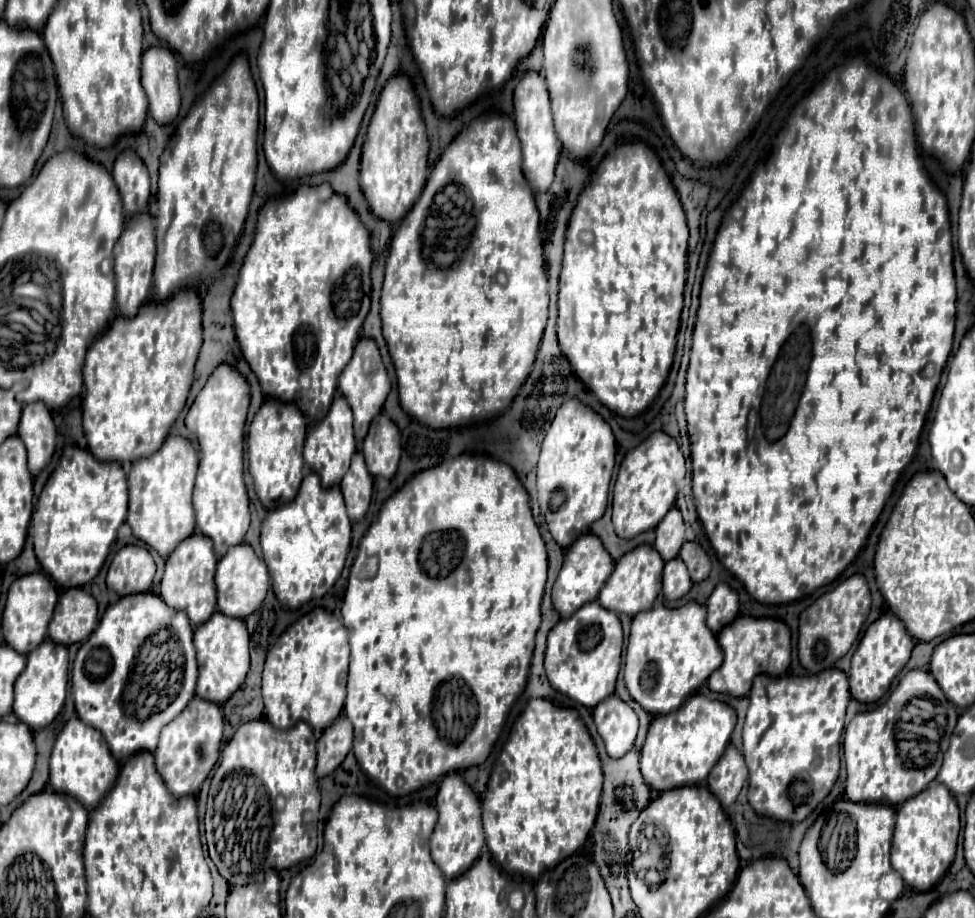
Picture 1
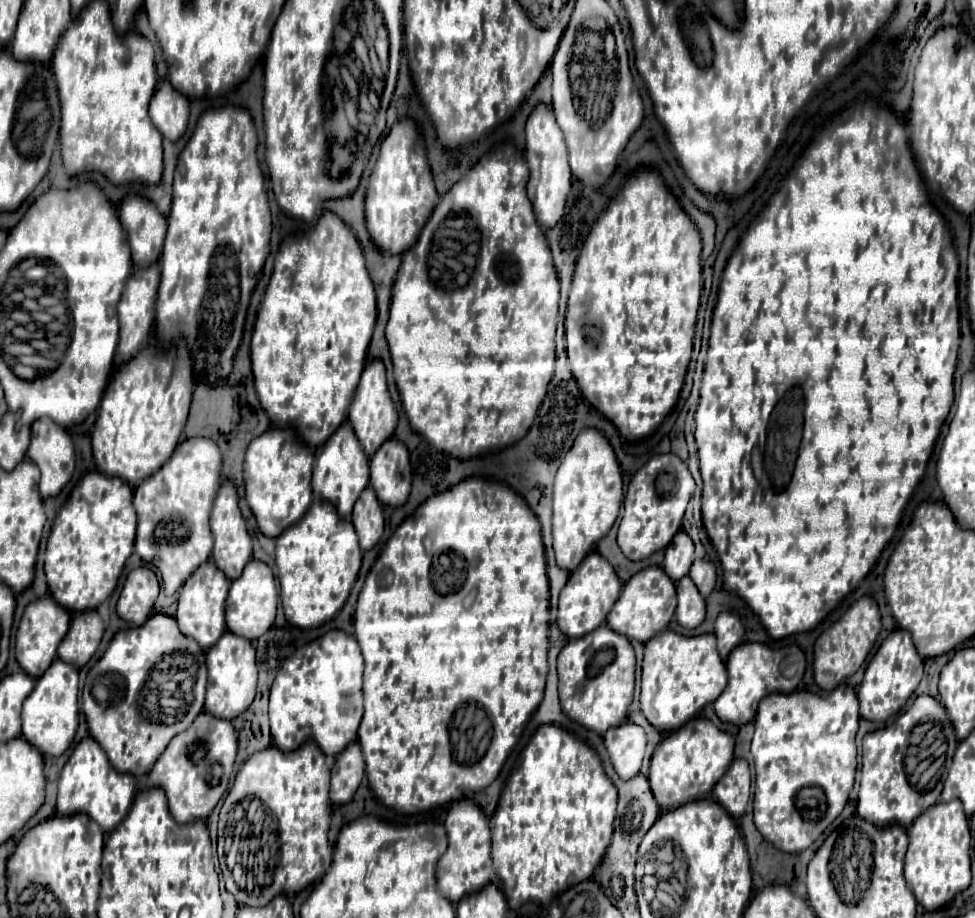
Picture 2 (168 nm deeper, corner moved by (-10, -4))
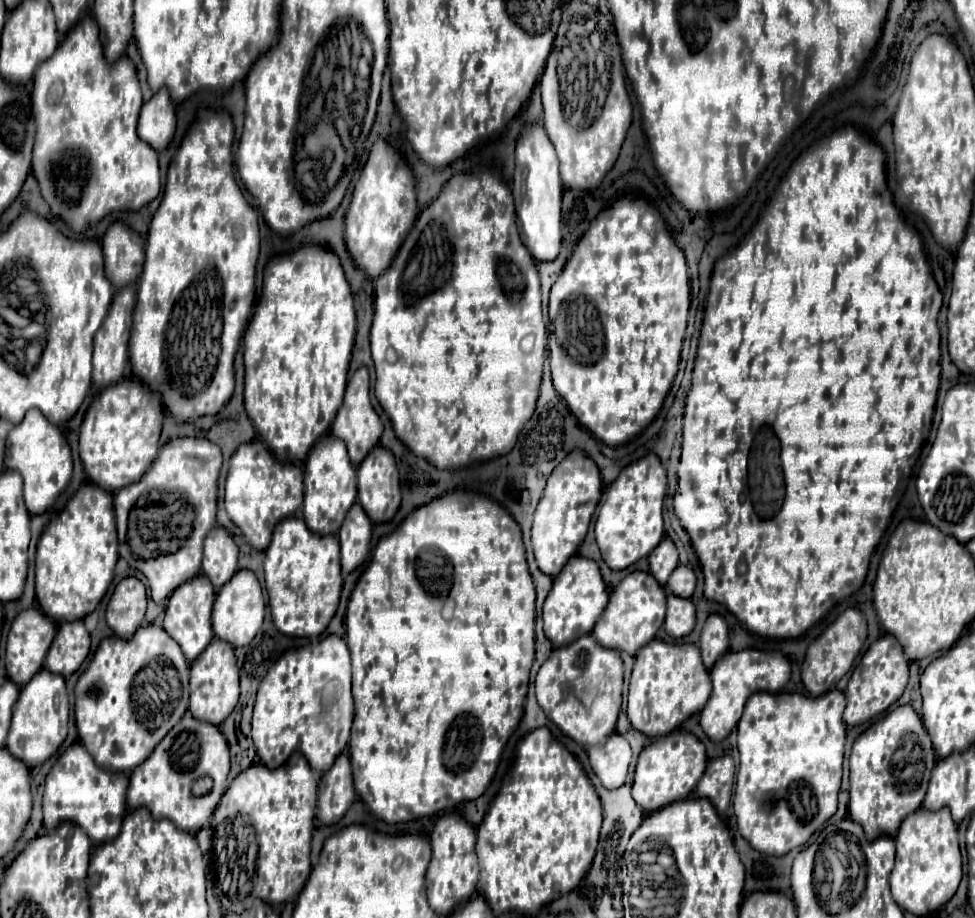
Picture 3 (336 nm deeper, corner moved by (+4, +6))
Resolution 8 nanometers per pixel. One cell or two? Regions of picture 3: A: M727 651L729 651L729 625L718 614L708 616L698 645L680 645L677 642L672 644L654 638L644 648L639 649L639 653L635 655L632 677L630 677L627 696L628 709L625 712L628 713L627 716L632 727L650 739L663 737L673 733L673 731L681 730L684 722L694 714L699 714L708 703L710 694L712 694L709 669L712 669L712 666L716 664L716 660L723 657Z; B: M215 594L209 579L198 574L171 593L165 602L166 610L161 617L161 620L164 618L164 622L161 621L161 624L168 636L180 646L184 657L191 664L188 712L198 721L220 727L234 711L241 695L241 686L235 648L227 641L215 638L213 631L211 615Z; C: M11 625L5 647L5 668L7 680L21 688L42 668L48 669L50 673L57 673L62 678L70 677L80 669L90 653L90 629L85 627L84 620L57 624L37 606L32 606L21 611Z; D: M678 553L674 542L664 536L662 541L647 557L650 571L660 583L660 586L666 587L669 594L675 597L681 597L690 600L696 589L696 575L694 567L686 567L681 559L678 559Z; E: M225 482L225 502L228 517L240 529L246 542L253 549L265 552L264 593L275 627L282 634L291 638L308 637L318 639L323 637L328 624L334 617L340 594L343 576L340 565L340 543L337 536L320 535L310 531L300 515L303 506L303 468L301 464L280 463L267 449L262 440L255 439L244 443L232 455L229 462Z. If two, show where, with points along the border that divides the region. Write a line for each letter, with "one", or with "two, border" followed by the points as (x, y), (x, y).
A: two, border (698, 645), (701, 661), (708, 670)
B: two, border (214, 637), (203, 651), (191, 664)
C: two, border (57, 624), (51, 645), (44, 657), (44, 667)
D: two, border (681, 562), (669, 575), (666, 586)
E: two, border (299, 515), (284, 518), (274, 528), (269, 545), (265, 551)

